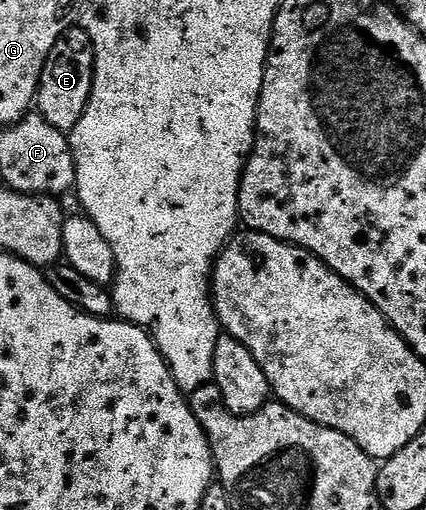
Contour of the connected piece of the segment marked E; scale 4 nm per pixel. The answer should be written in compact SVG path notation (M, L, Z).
M71 26L55 42L50 56L43 66L40 86L37 90L36 110L48 124L64 133L71 133L75 124L84 115L85 106L92 91L92 78L95 70L95 58L92 42L85 27Z

